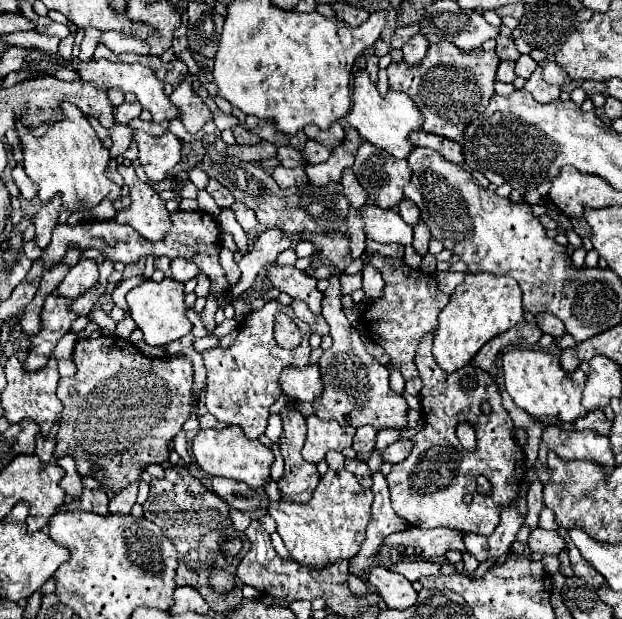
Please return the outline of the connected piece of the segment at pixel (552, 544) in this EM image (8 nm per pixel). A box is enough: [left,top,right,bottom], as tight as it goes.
[526,528,566,554]

